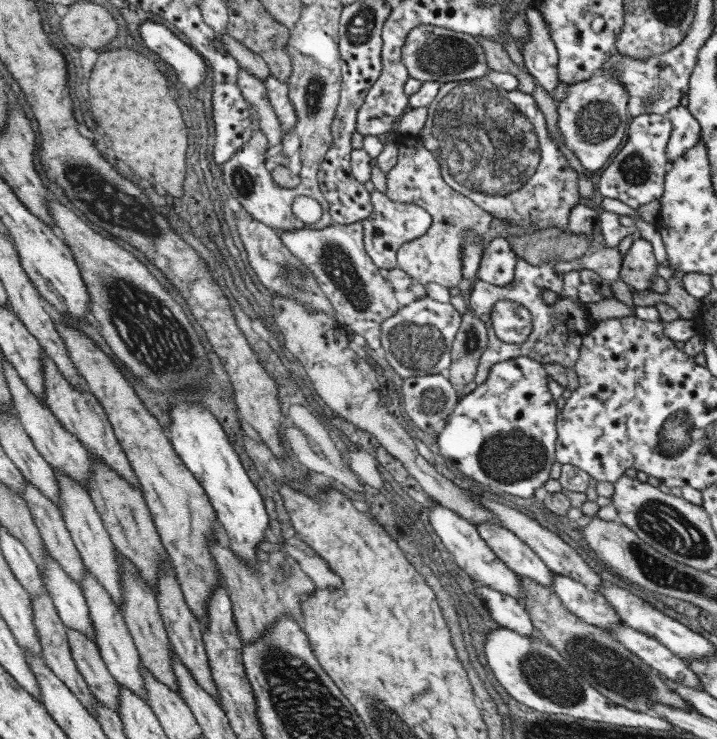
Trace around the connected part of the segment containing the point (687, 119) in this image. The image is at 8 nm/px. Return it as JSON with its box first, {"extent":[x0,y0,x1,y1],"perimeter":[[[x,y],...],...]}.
{"extent":[665,106,701,170],"perimeter":[[[684,106],[670,109],[665,116],[672,125],[672,132],[666,147],[668,170],[671,170],[688,149],[701,145],[701,126]]]}

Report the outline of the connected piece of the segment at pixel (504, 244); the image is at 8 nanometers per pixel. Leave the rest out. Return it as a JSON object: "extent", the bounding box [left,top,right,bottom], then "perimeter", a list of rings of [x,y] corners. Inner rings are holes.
{"extent":[476,237,517,286],"perimeter":[[[497,237],[481,256],[476,279],[494,286],[506,286],[512,282],[515,275],[517,254],[508,239]]]}

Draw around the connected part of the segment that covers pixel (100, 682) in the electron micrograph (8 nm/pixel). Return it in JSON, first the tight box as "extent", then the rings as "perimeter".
{"extent":[67,629,120,712],"perimeter":[[[67,629],[69,648],[78,672],[96,700],[117,712],[120,685],[110,674],[97,645],[84,635],[80,631]]]}

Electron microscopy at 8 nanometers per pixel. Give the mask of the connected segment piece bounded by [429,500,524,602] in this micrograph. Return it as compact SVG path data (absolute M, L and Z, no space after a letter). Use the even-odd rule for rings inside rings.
M434 500L430 509L430 523L434 527L436 534L442 539L446 549L450 552L455 564L462 568L474 582L489 586L491 589L510 595L521 602L524 596L521 587L522 578L509 570L504 562L494 554L494 551L482 540L475 526L462 518L462 516L454 514L453 510L445 508Z

